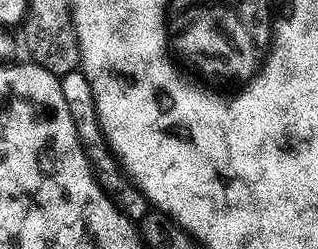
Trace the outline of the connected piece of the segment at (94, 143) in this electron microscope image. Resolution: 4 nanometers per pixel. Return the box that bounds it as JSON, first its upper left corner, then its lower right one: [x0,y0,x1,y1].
[60,69,152,225]

